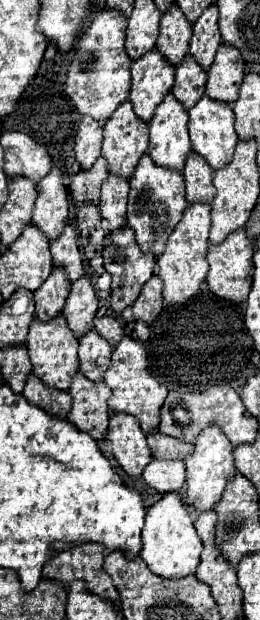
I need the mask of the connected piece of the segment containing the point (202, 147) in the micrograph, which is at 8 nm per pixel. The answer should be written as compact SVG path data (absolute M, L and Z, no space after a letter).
M204 94L190 110L190 122L188 122L188 130L190 130L190 142L192 142L192 150L198 152L200 156L206 158L206 162L218 170L222 168L228 158L232 158L238 134L234 130L234 112L230 108L228 102L222 100L214 100L208 94Z

